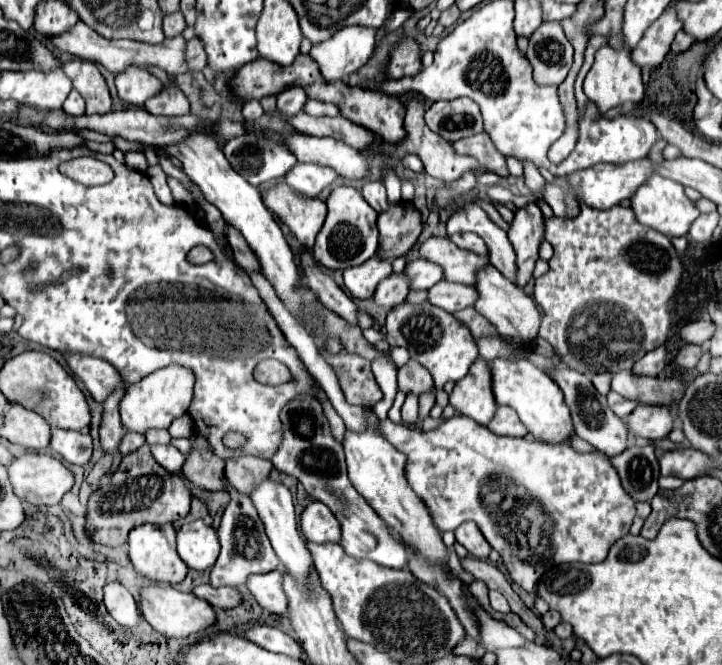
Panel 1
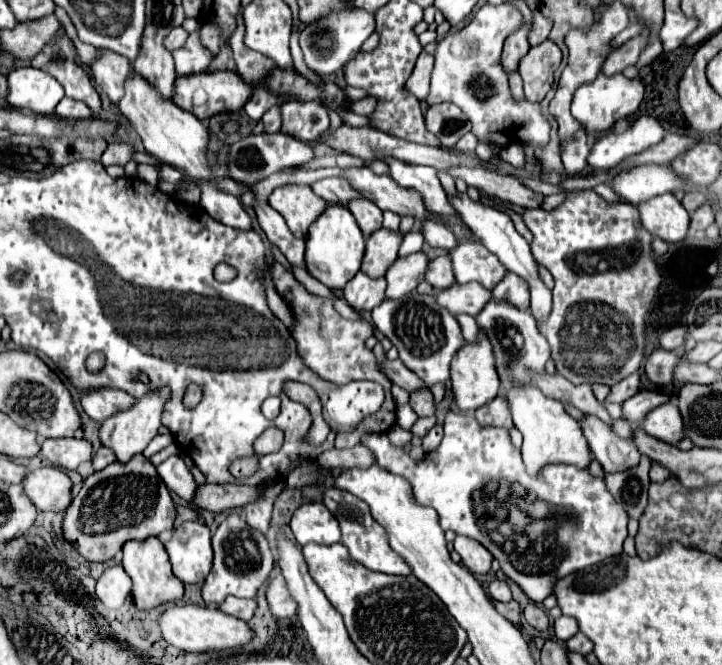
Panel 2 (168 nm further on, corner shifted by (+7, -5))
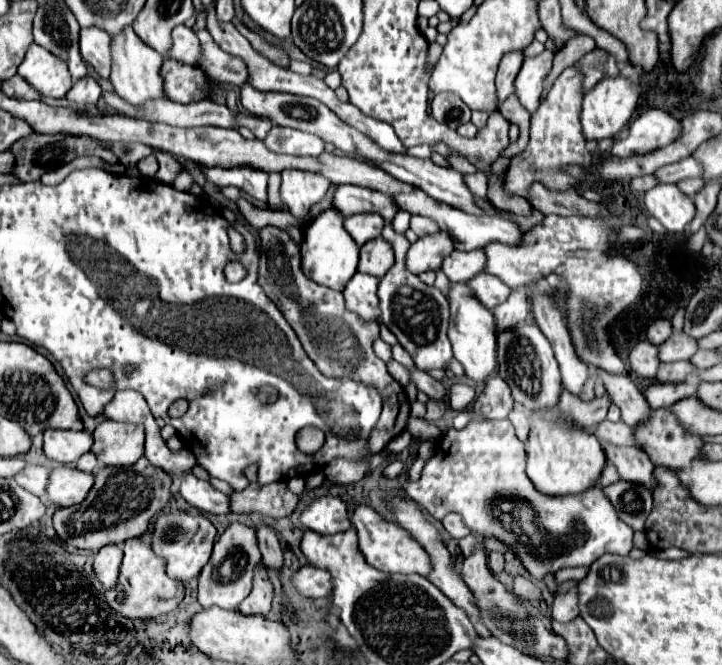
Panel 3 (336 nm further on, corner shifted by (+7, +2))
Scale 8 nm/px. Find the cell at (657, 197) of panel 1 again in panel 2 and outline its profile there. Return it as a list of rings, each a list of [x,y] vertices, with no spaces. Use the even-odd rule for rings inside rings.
[[[661,194],[637,204],[643,226],[665,242],[681,242],[689,228],[689,214],[673,194]]]

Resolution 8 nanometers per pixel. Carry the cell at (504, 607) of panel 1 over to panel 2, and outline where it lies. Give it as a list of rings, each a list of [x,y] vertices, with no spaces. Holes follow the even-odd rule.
[[[493,580],[489,586],[489,594],[499,602],[511,600],[511,590],[509,590],[509,584],[505,580]]]

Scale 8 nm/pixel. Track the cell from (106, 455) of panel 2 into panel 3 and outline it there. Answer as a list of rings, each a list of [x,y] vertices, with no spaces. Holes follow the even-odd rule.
[[[89,451],[89,453],[85,453],[79,461],[77,461],[77,469],[79,471],[85,471],[85,473],[93,473],[95,471],[95,467],[97,467],[97,457]]]

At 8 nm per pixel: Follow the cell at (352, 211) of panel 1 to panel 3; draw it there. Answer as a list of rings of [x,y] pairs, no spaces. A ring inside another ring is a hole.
[[[325,209],[319,213],[311,223],[307,225],[303,233],[303,243],[301,243],[301,263],[303,271],[309,279],[315,283],[321,283],[329,289],[343,291],[353,273],[357,271],[359,263],[359,247],[353,241],[353,237],[345,231],[345,215],[337,209]]]

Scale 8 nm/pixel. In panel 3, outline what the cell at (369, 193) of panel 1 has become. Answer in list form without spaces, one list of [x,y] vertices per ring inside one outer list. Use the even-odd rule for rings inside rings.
[[[357,213],[357,215],[349,215],[345,219],[345,229],[355,239],[355,243],[361,247],[369,239],[375,239],[381,235],[383,223],[385,221],[377,213]]]

